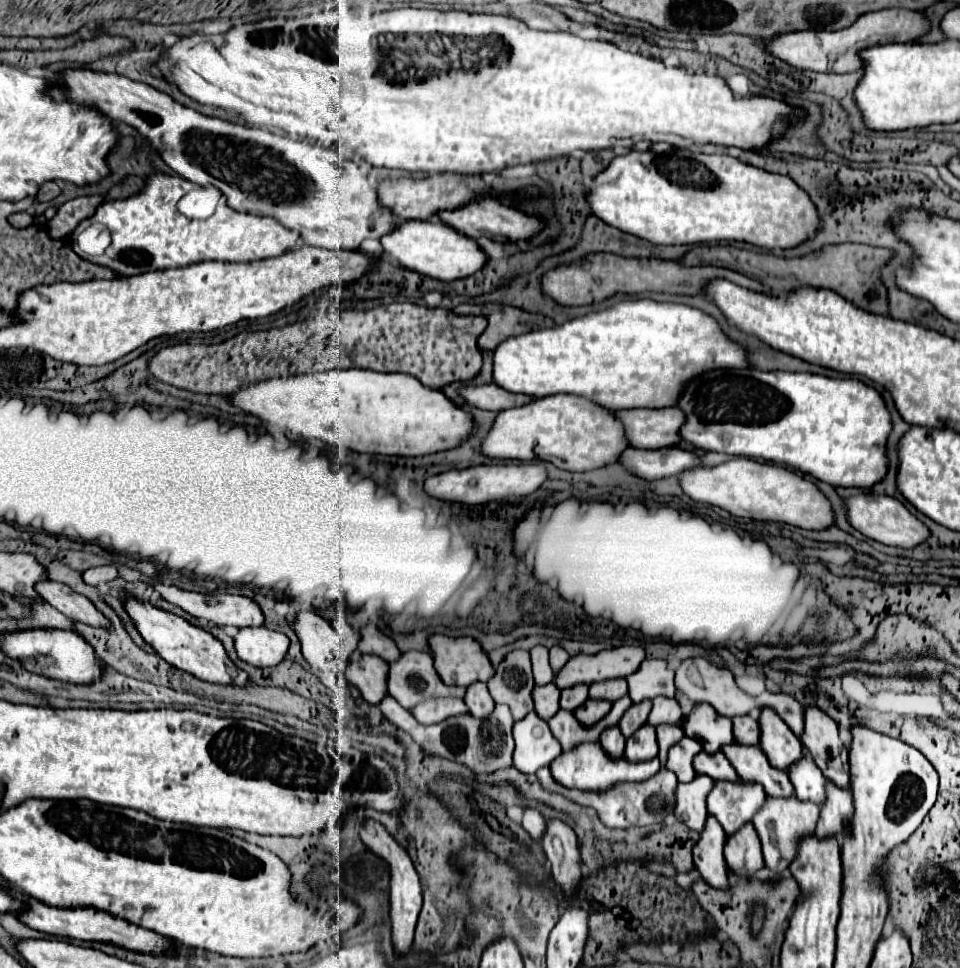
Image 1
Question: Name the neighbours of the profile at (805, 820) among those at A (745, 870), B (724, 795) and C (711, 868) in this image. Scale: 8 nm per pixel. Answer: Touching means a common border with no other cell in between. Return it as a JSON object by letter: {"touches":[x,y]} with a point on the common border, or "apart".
{"A":{"touches":[759,842]},"B":{"touches":[759,809]},"C":"apart"}

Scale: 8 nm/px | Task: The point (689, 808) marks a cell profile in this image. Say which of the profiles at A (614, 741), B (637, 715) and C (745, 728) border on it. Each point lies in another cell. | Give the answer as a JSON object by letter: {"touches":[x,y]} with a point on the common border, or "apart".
{"A":"apart","B":"apart","C":"apart"}

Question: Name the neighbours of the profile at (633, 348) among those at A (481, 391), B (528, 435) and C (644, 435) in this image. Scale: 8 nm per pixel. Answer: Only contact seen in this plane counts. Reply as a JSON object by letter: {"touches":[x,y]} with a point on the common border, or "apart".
{"A":{"touches":[511,392]},"B":{"touches":[579,396]},"C":{"touches":[645,407]}}

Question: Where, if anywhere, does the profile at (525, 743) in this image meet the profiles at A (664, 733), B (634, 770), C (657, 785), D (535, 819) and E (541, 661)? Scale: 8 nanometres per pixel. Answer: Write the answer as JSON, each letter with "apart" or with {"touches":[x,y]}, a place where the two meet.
{"A":"apart","B":{"touches":[554,758]},"C":{"touches":[541,767]},"D":"apart","E":"apart"}

